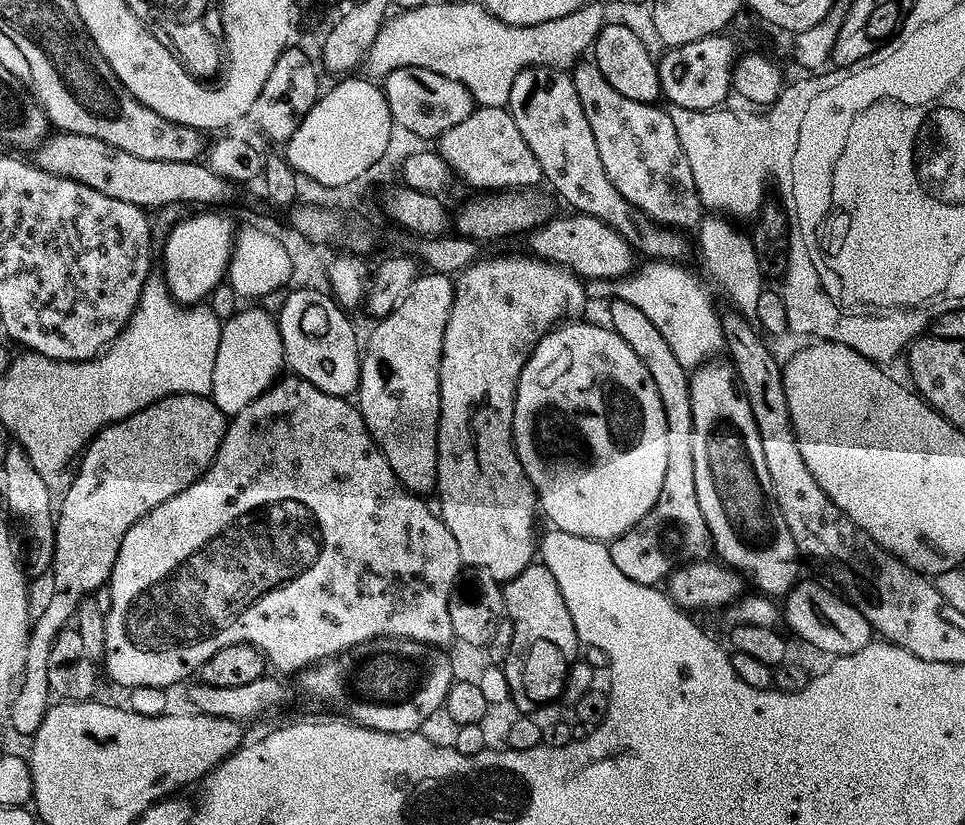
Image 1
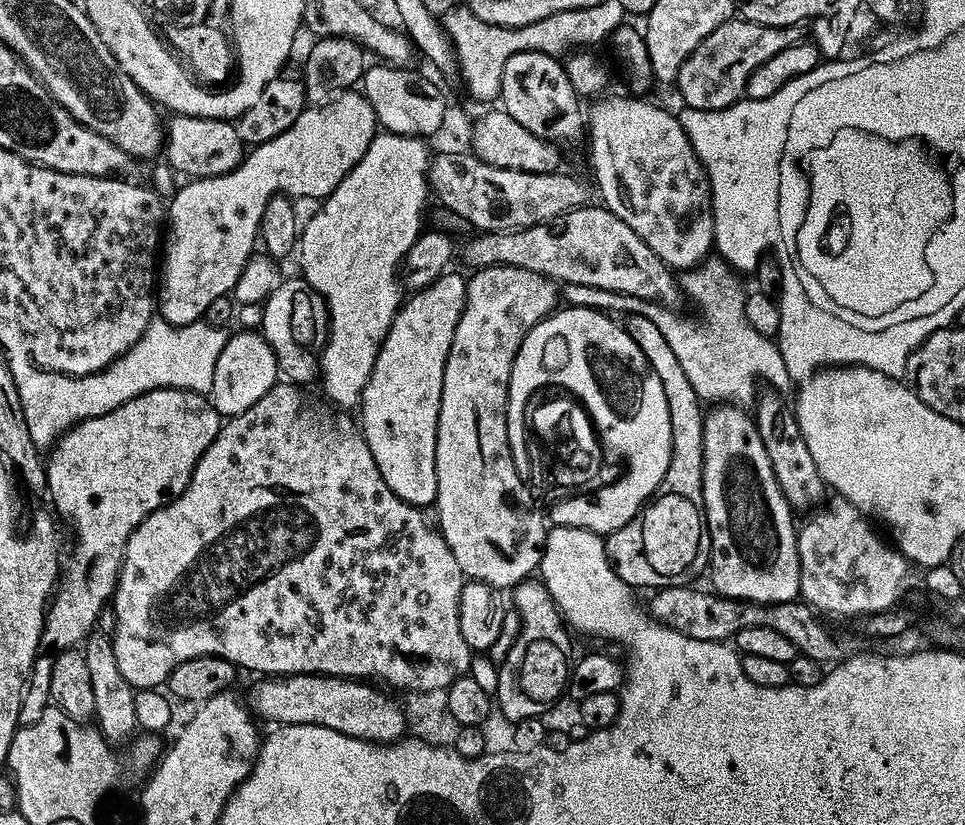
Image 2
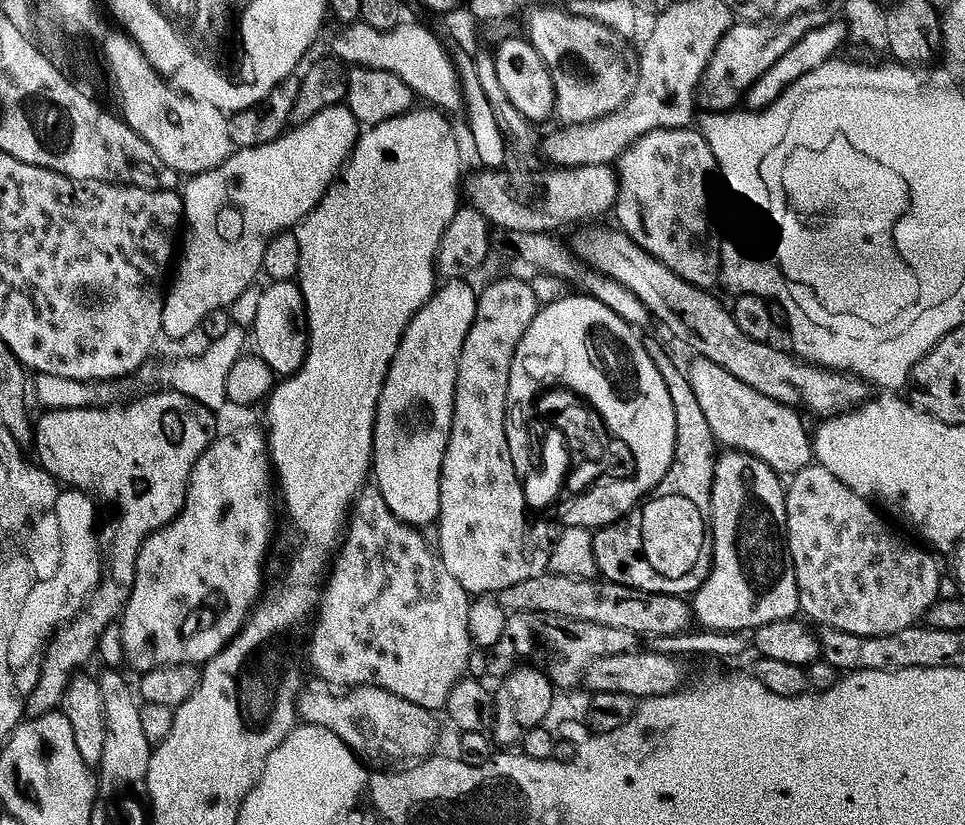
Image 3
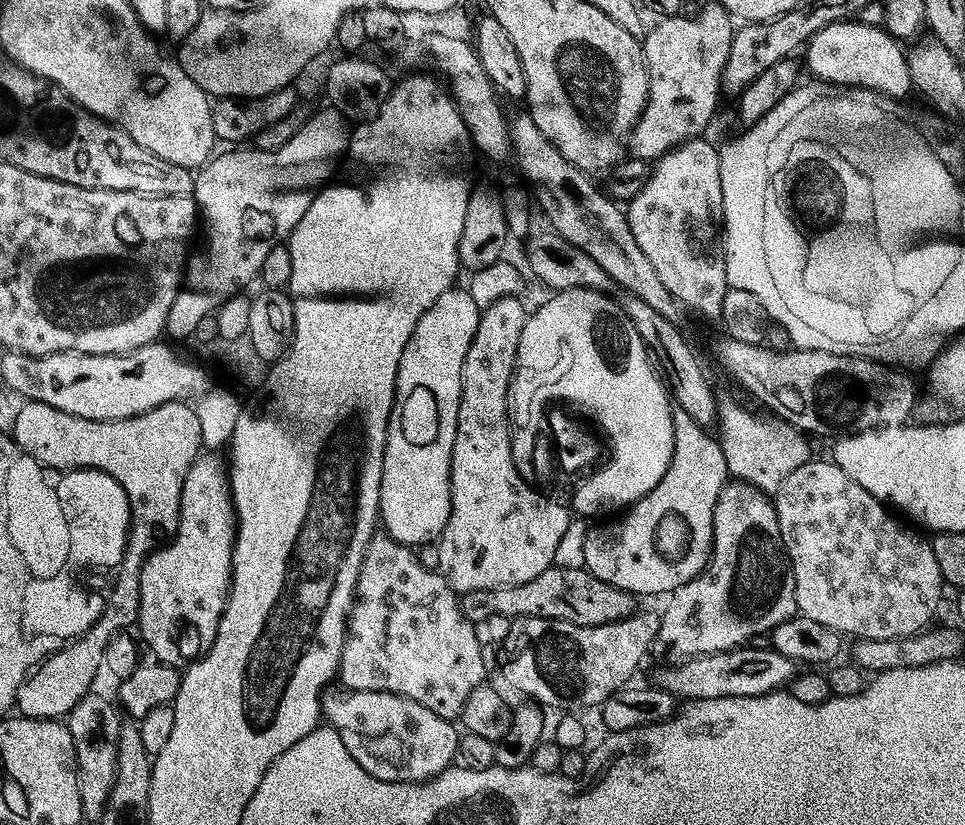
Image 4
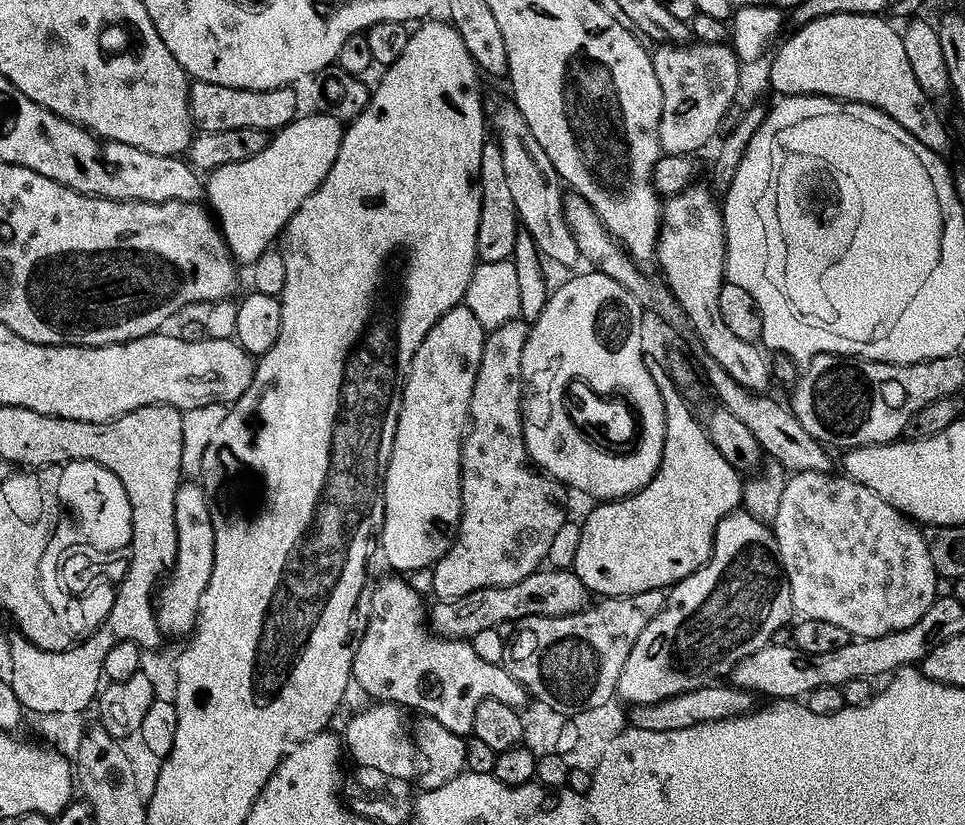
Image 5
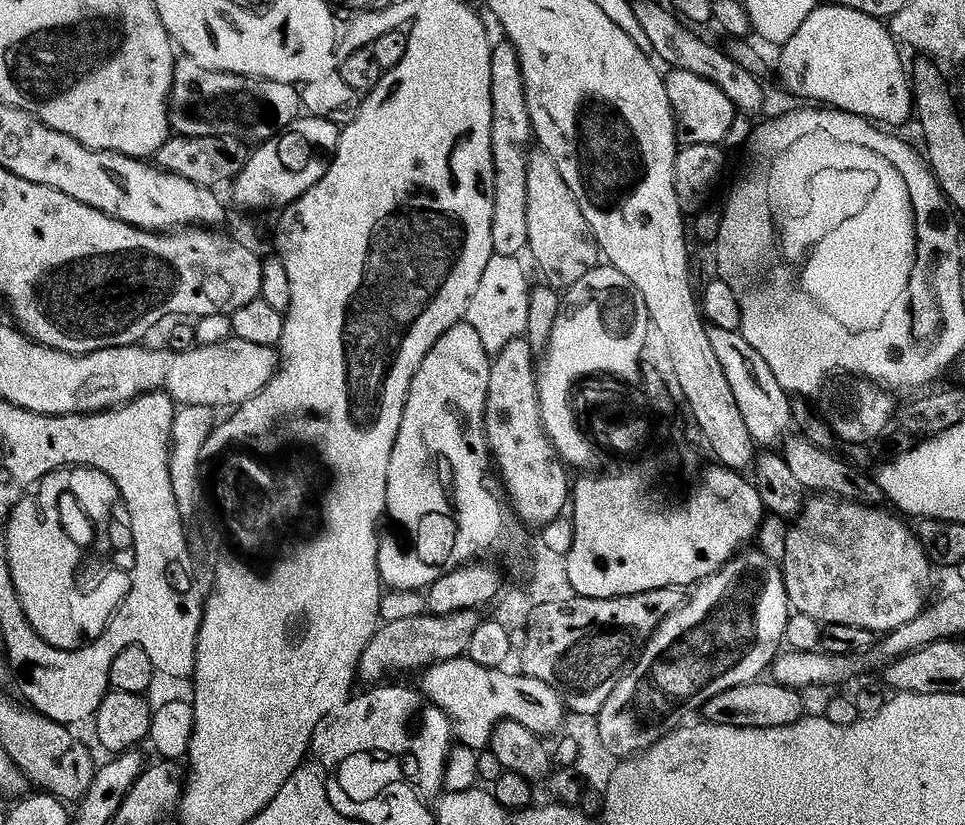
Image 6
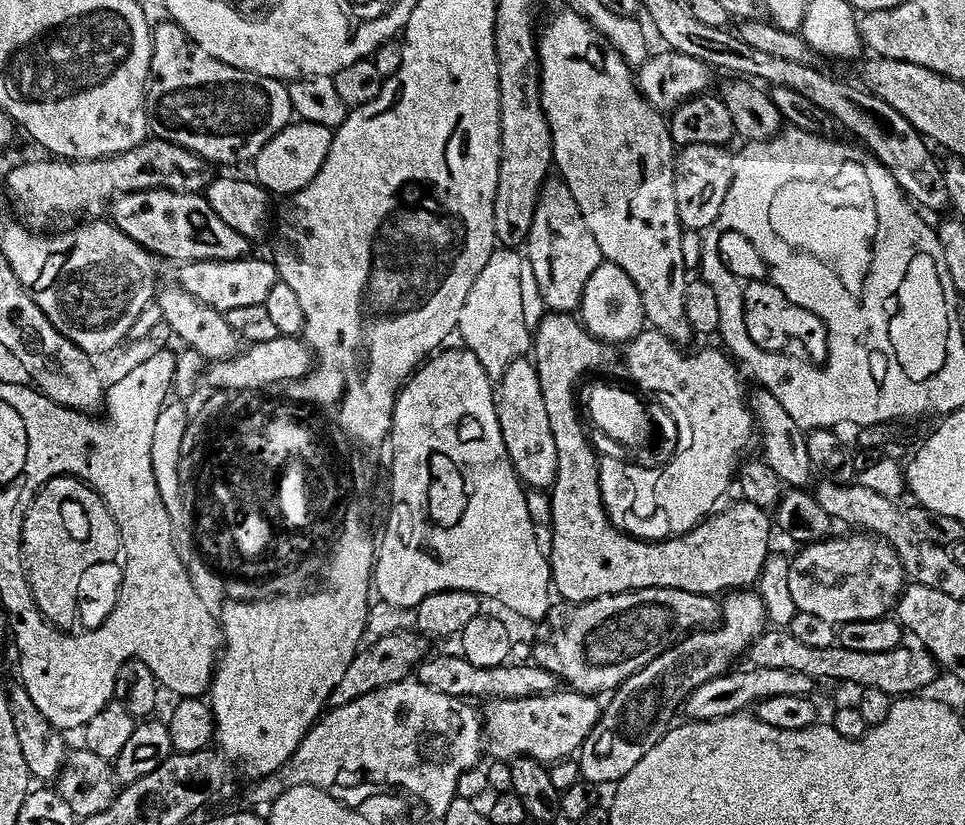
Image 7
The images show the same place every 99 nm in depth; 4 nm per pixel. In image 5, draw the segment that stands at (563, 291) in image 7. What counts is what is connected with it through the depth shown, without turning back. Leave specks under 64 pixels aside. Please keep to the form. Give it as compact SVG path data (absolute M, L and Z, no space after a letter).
M515 103L500 104L496 109L491 109L490 124L496 127L495 139L502 150L502 162L506 165L506 178L509 179L510 194L514 197L516 213L520 216L520 223L523 229L527 230L530 238L534 240L537 250L541 257L553 260L556 264L572 264L575 260L581 259L578 245L571 236L570 226L567 224L567 218L564 217L564 199L566 197L566 188L562 183L560 176L554 170L550 158L546 158L546 150L538 146L538 138L534 138L534 130L526 126L526 118L522 118L522 110L518 110Z

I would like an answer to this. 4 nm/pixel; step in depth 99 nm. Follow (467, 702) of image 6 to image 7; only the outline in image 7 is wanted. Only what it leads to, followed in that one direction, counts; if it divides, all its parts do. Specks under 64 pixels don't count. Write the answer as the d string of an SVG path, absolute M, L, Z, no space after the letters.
M571 690L547 692L541 696L512 697L509 700L493 699L486 712L486 740L492 743L492 752L497 761L508 762L518 756L530 756L534 760L564 760L568 755L579 753L584 740L591 734L602 715L602 704L595 695Z

